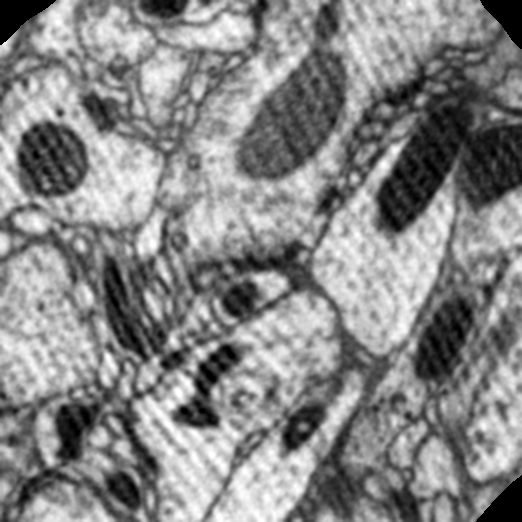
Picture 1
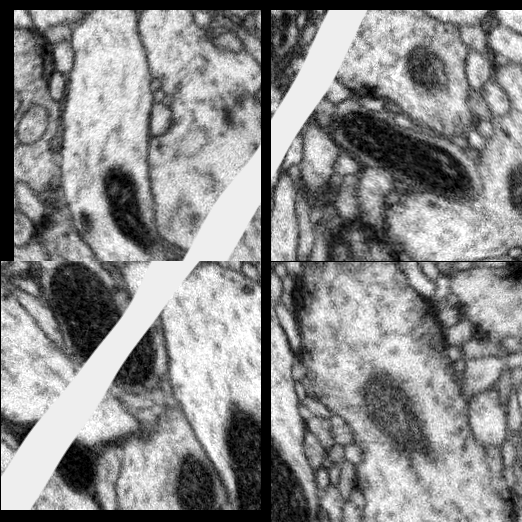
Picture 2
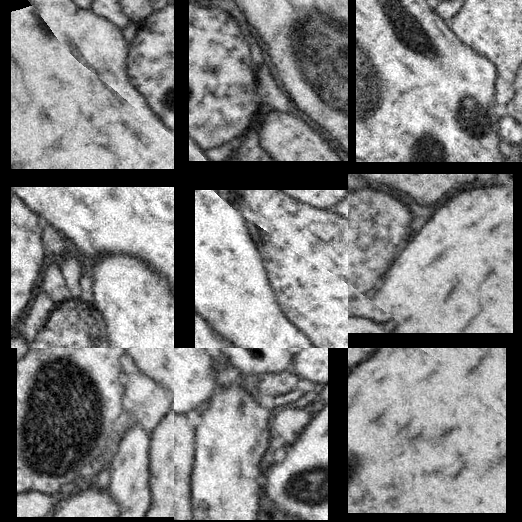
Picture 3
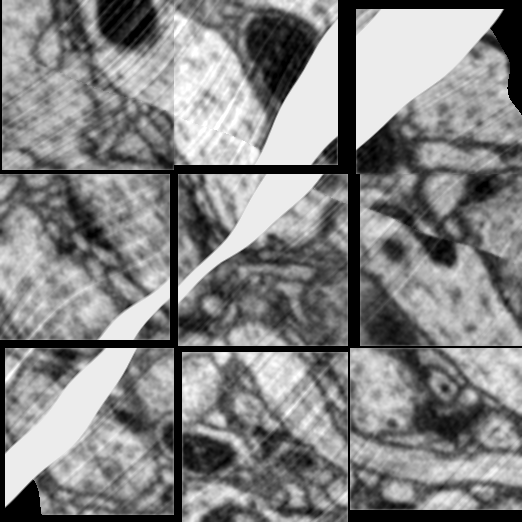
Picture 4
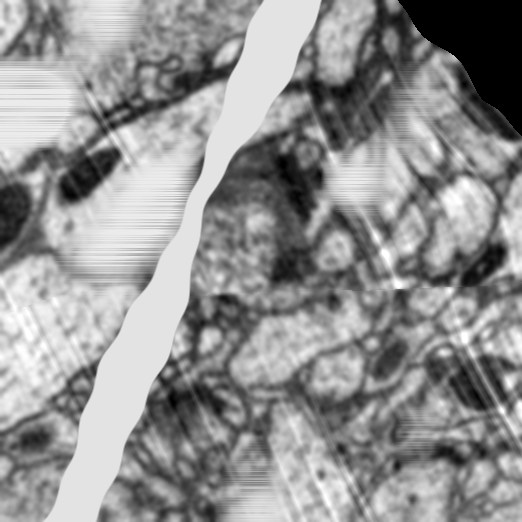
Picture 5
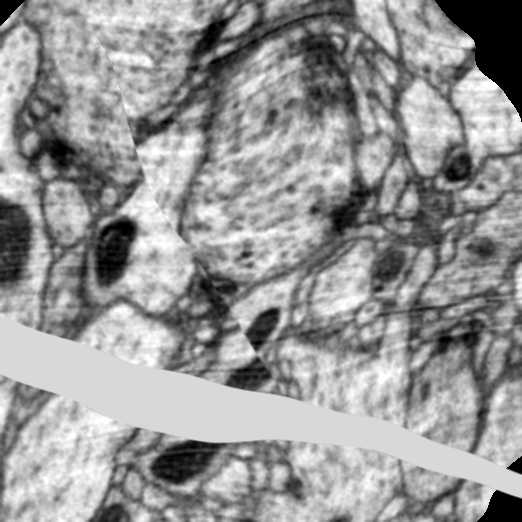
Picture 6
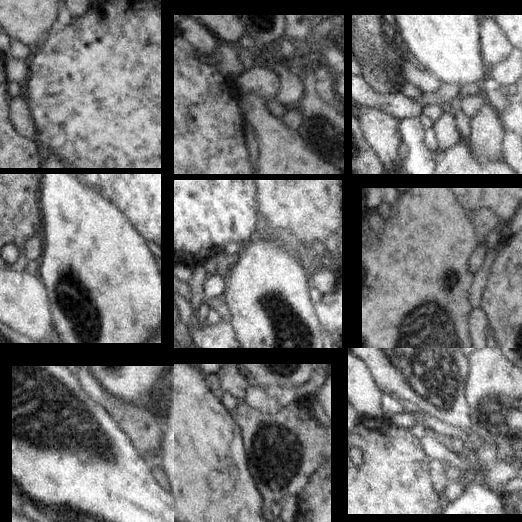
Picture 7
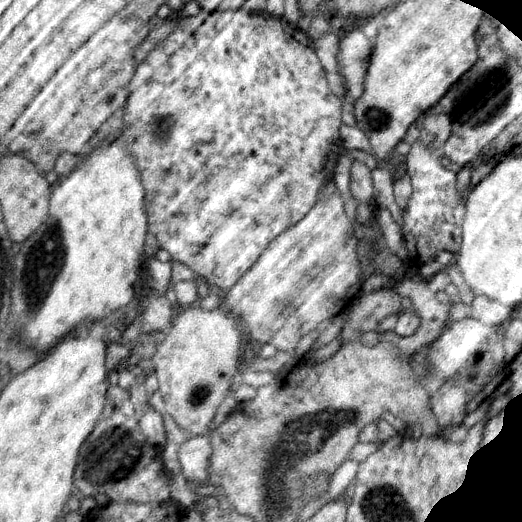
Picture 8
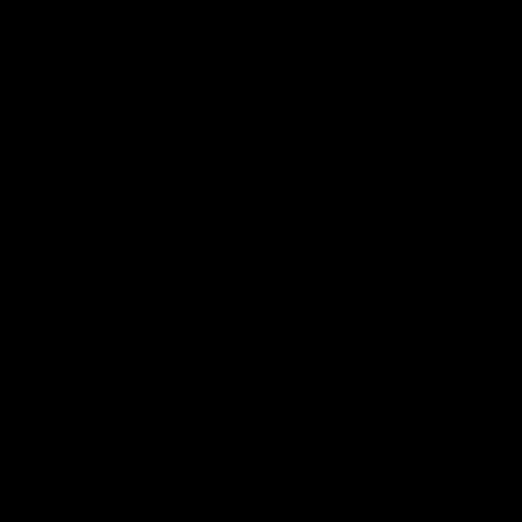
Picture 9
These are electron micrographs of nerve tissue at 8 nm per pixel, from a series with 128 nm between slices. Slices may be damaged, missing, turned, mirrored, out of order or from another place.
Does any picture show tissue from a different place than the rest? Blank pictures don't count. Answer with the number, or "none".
3

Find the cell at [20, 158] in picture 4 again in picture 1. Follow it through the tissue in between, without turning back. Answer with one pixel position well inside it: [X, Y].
[228, 31]

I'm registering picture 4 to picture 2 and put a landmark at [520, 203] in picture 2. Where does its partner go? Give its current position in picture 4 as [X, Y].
[131, 438]

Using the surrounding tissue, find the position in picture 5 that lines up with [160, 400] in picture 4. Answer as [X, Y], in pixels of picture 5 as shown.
[358, 436]

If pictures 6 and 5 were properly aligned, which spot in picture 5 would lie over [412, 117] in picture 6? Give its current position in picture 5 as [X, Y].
[439, 214]

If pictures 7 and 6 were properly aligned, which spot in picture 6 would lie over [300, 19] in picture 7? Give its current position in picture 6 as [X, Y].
[468, 203]

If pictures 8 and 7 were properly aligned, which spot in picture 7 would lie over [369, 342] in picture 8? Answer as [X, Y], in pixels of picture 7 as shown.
[420, 206]

